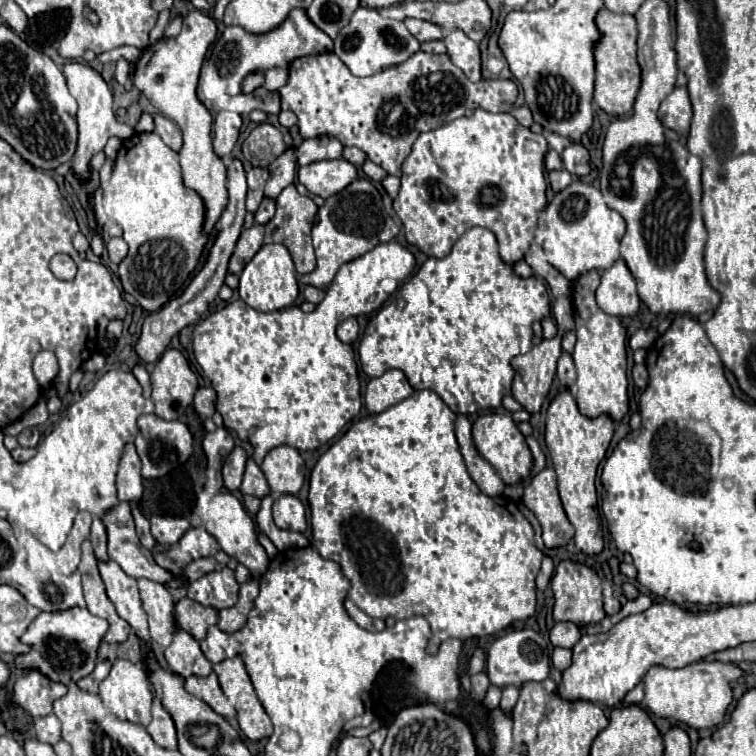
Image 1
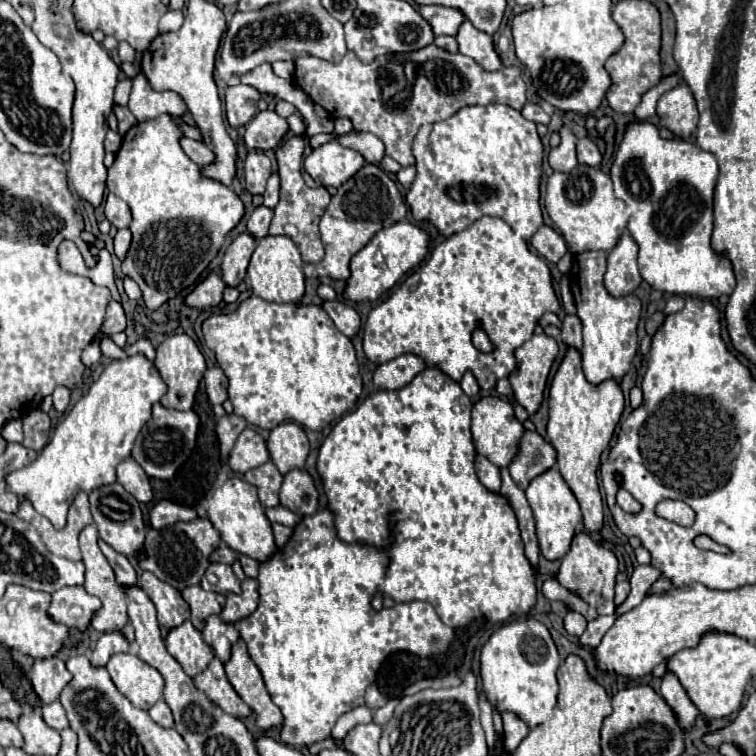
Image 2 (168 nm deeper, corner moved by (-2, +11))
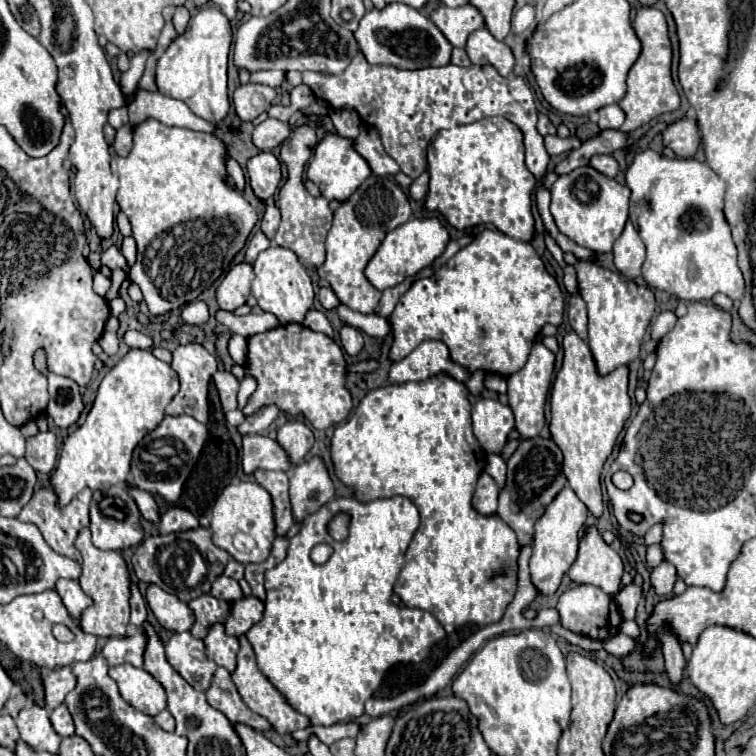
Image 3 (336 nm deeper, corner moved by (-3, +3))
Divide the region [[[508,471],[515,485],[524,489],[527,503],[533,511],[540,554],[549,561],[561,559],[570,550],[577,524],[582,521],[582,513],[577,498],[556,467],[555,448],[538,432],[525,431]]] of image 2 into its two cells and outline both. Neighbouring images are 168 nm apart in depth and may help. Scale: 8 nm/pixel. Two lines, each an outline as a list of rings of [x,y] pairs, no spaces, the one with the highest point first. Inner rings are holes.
[[[525,431],[517,456],[509,464],[508,471],[515,485],[526,489],[531,480],[552,466],[556,466],[556,451],[553,445],[538,432]]]
[[[552,466],[531,480],[524,492],[536,522],[540,554],[549,561],[561,559],[570,550],[577,524],[582,521],[582,513],[577,498],[563,480],[556,466]]]

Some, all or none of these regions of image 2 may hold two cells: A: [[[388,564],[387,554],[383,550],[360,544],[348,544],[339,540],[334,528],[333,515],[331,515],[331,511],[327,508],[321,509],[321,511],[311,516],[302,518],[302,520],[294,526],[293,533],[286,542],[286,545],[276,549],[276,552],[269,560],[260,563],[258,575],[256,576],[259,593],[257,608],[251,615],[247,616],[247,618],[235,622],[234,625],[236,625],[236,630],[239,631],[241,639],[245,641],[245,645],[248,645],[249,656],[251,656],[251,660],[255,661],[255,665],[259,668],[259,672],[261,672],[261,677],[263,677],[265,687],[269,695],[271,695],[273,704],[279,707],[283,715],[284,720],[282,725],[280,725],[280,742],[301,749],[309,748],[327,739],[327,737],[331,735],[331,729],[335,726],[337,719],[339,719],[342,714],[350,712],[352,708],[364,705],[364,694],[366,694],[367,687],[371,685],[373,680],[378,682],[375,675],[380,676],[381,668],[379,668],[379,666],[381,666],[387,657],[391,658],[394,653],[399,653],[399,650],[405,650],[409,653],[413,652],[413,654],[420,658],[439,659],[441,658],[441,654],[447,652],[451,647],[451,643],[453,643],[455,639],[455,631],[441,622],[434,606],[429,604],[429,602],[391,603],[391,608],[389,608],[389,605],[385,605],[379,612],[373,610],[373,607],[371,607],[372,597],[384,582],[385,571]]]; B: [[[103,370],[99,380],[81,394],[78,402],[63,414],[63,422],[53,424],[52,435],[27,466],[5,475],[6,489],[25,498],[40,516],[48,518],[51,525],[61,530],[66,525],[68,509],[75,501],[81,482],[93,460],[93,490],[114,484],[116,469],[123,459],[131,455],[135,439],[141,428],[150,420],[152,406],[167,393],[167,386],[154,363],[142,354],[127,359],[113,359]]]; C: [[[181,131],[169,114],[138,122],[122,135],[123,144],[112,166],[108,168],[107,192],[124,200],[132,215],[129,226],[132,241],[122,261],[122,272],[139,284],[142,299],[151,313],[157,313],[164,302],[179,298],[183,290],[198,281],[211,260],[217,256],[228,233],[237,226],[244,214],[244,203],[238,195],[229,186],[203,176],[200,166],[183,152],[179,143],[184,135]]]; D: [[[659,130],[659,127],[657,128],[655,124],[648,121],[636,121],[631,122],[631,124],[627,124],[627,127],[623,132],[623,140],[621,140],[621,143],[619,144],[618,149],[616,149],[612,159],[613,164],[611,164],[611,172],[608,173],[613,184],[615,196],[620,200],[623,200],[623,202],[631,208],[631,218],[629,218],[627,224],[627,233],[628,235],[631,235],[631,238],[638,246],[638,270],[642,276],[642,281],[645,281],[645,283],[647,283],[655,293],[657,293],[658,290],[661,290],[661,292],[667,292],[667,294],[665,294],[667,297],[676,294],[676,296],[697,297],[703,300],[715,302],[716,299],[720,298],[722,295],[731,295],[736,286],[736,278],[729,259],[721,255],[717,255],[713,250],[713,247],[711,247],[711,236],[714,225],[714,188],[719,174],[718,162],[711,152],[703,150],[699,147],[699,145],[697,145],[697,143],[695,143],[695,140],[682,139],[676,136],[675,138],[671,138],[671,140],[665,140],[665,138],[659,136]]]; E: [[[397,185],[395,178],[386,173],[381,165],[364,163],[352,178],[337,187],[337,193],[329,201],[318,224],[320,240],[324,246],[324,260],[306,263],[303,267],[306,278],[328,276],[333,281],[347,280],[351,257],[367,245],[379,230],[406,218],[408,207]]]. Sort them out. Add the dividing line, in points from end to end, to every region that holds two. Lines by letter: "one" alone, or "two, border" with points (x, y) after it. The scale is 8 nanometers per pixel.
A: one
B: one
C: one
D: one
E: one

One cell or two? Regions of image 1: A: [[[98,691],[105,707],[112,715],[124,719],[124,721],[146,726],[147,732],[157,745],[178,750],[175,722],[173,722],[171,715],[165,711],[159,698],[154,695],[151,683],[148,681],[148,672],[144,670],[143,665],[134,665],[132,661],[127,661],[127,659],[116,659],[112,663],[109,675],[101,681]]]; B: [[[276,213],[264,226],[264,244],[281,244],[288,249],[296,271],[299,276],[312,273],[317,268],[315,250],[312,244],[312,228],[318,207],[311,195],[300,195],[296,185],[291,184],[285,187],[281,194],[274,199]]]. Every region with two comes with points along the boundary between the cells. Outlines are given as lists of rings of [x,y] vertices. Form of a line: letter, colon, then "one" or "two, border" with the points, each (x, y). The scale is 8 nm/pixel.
A: two, border (155, 695), (151, 703), (151, 719), (146, 725)
B: one

